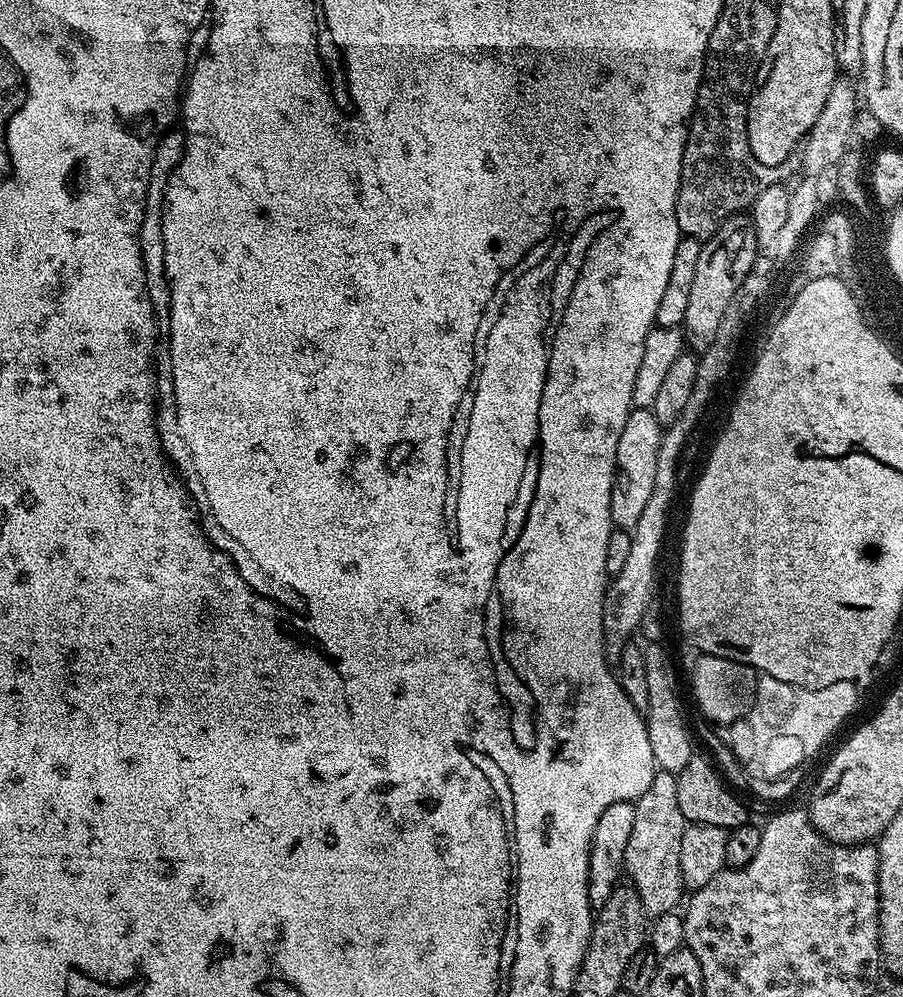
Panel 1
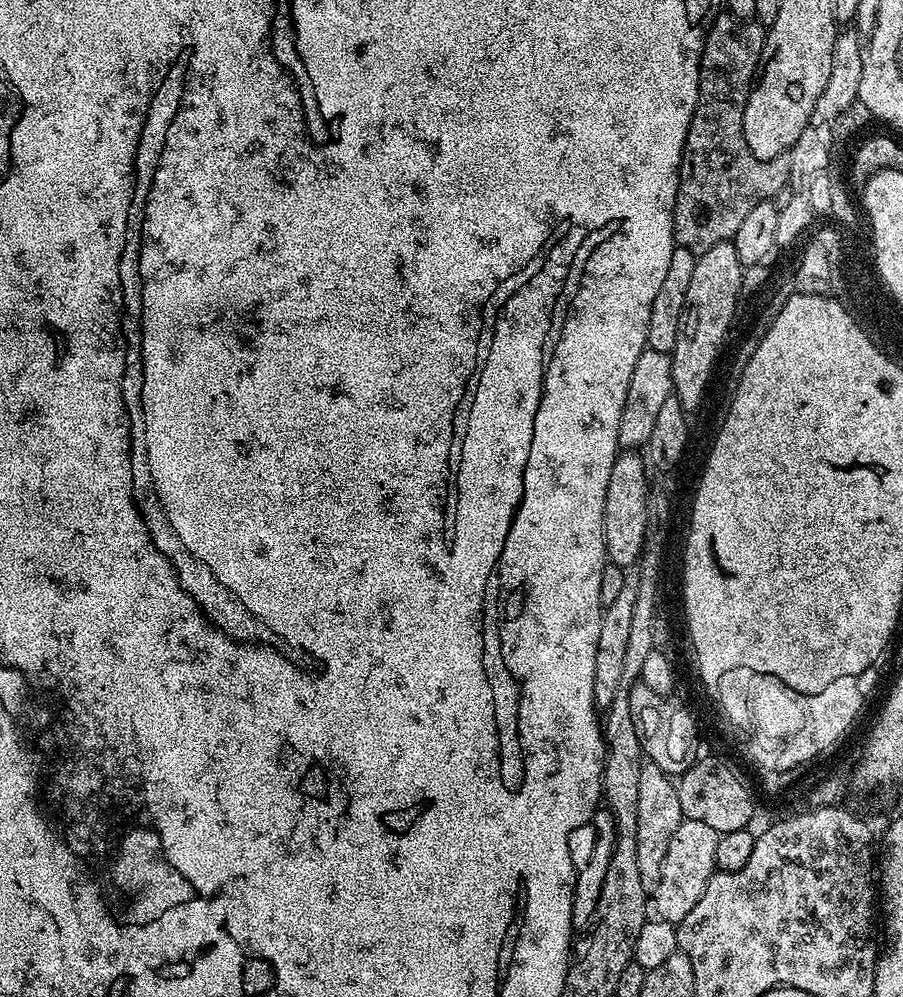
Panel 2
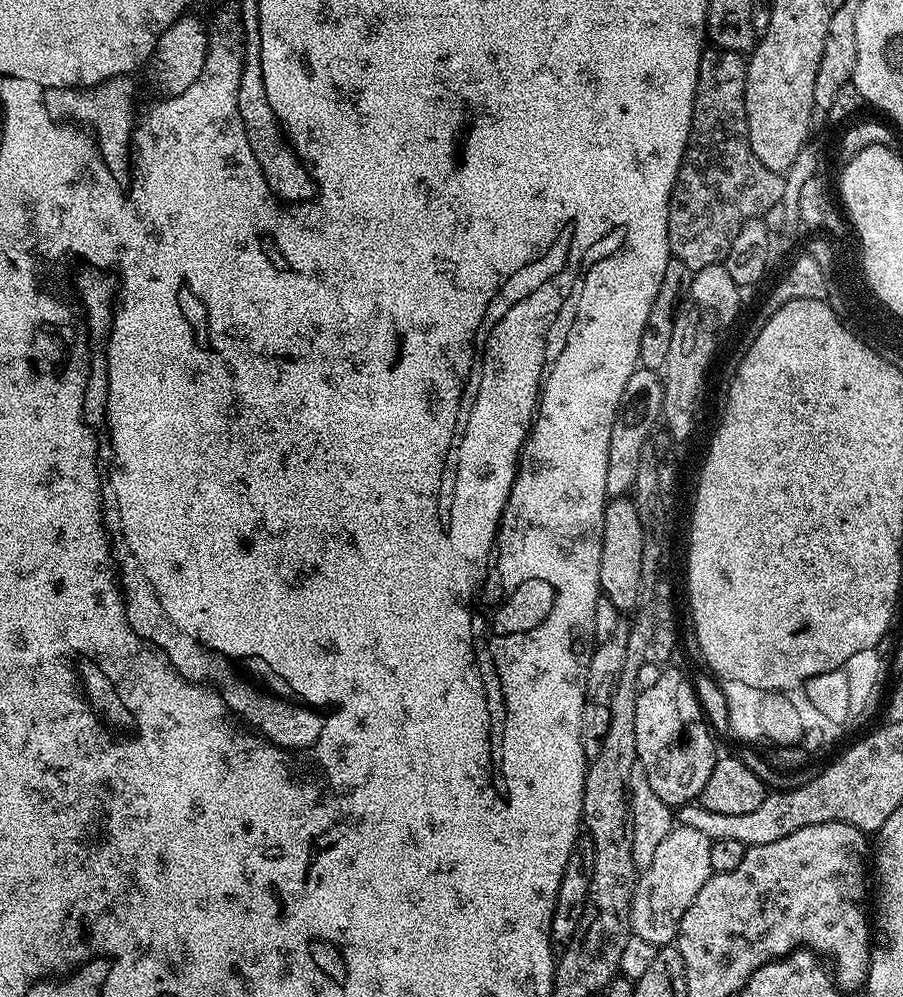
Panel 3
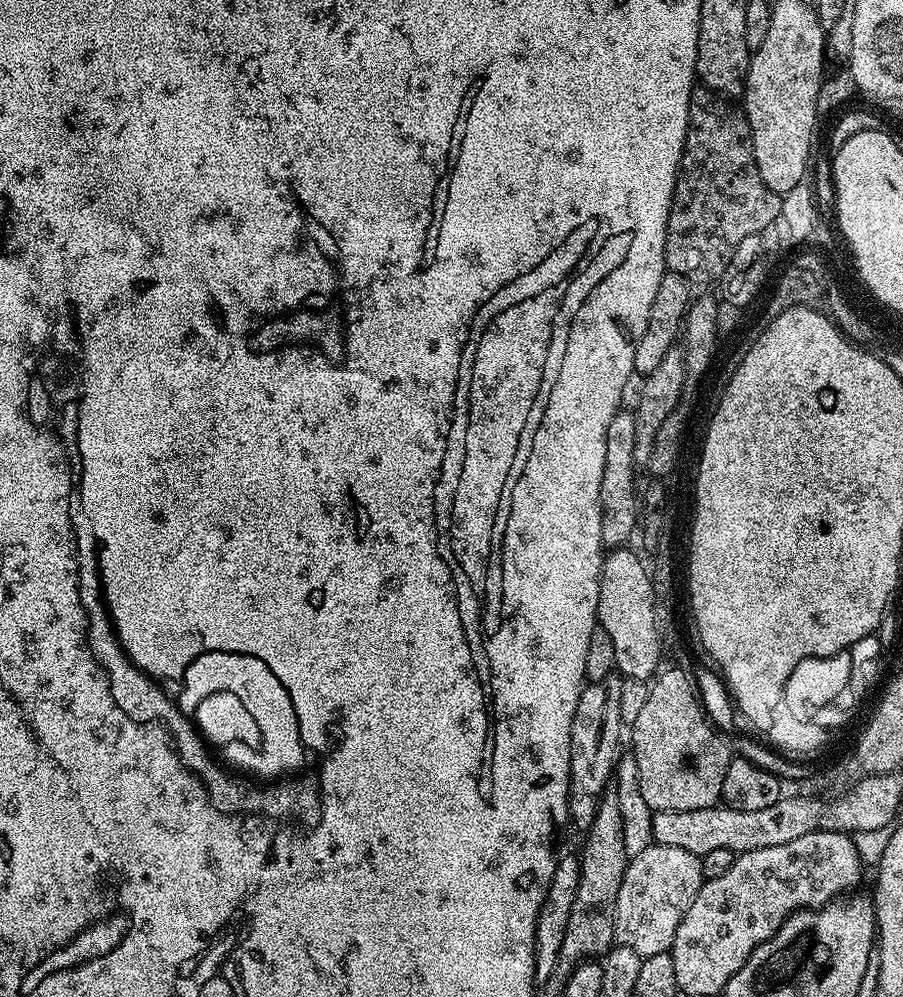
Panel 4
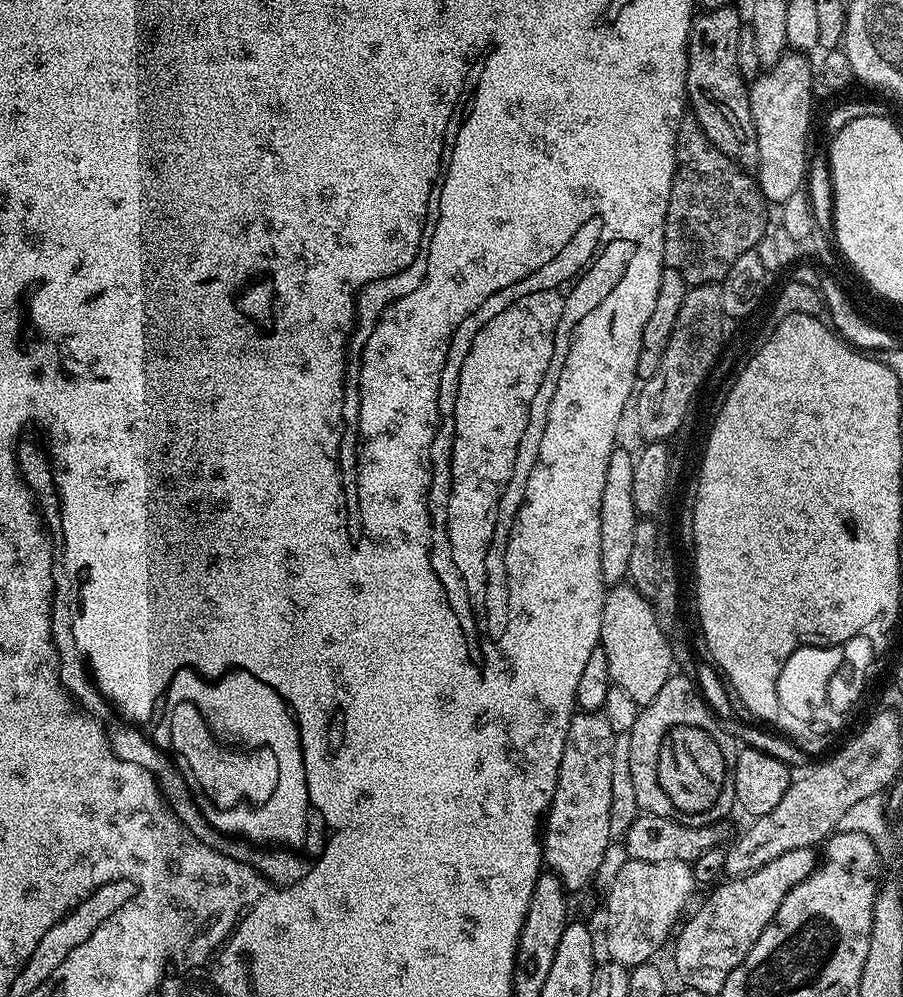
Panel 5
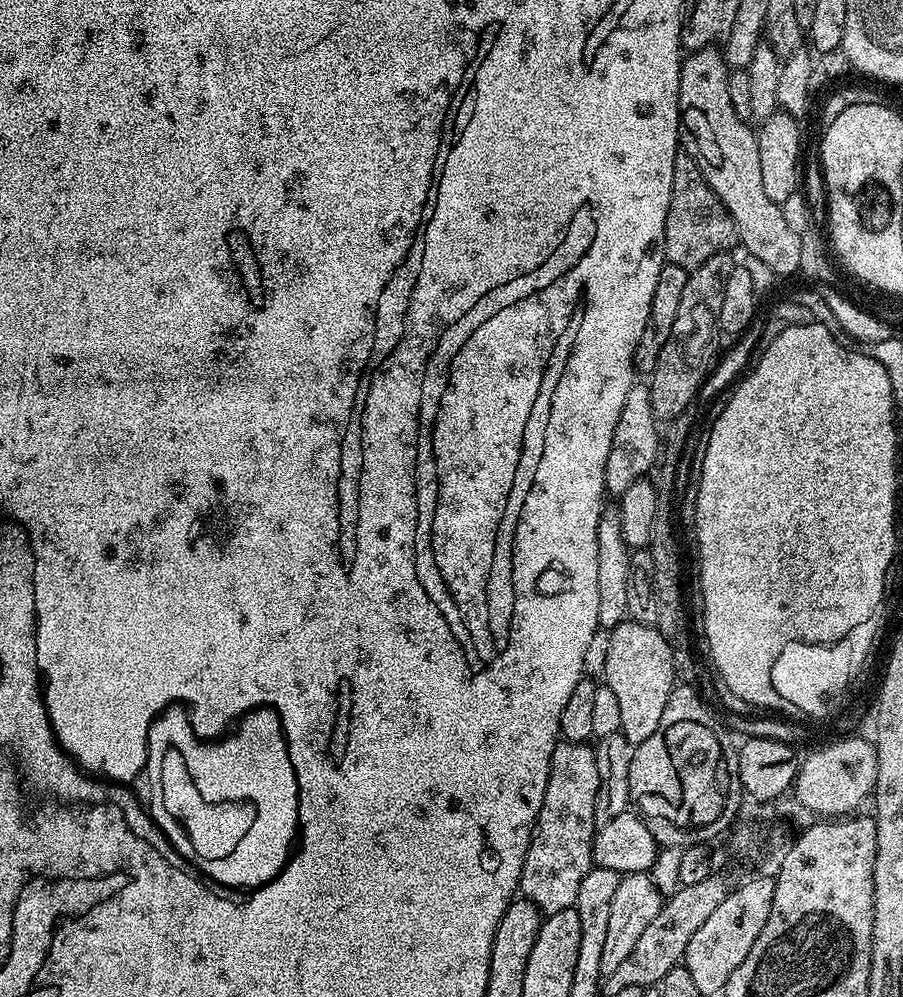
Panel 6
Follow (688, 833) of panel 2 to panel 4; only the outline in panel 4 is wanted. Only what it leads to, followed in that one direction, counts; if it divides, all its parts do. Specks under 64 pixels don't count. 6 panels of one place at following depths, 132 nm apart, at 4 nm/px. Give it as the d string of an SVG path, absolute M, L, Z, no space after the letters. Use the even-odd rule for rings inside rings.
M653 842L649 848L642 850L642 854L631 857L614 906L615 943L634 950L642 958L668 952L674 942L674 934L678 930L678 922L682 922L690 902L694 902L704 882L700 857L690 854L690 850L681 850L679 846L662 846Z

